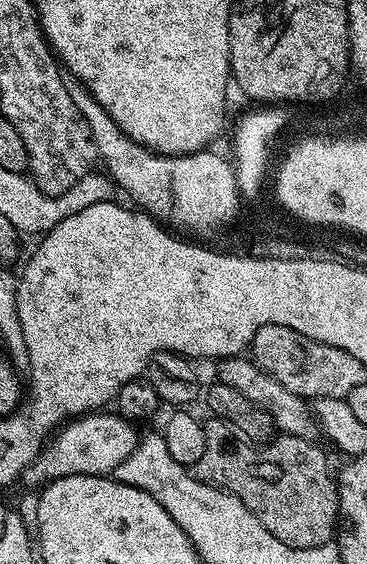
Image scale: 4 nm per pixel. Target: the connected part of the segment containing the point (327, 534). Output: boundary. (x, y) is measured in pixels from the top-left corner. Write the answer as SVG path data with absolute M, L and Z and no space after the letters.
M209 418L204 421L206 434L206 449L203 456L195 465L197 479L205 484L213 484L222 492L230 492L239 498L250 510L285 544L292 548L318 548L330 543L334 539L339 523L337 510L337 485L338 481L329 473L329 460L325 452L317 444L312 444L312 439L304 436L278 435L268 444L250 444L242 440L229 425L222 420Z

